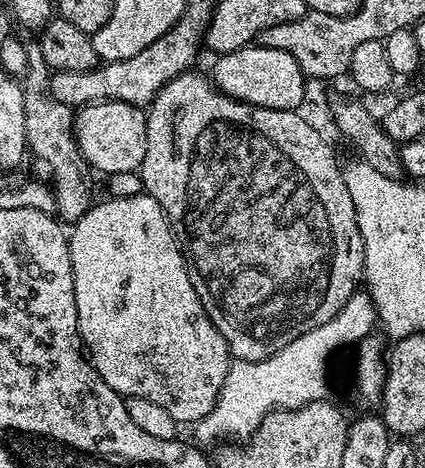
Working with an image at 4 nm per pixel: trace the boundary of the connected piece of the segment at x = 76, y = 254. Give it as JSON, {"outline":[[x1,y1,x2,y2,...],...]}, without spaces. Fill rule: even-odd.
{"outline":[[141,195,134,199,104,199,104,202,93,204,81,217,71,226,68,239,68,250,70,251,70,263,74,275,74,307,78,307,78,331,86,356,93,367,102,375,102,379,115,393,121,397,137,397,138,399,150,399,154,403,166,407,170,415,178,423,195,423,202,420,216,405,218,395,222,391,222,383,228,374,230,354,228,352,228,341,214,327,210,315,202,307,202,299,198,299,198,291,194,291,194,283,190,283,188,265,184,261,184,252,180,250,180,242,172,234,172,224,162,211,160,204,153,197]]}

